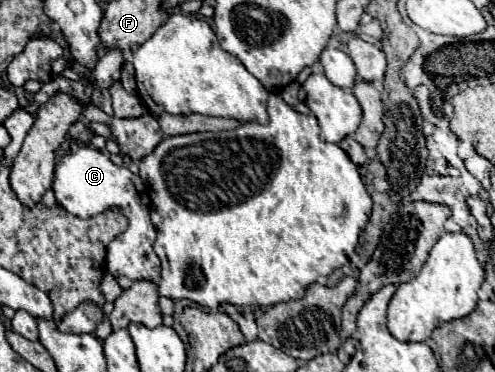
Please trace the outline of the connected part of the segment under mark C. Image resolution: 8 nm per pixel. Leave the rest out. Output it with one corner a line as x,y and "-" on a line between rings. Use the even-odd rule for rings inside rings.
84,145
60,161
54,171
52,189
58,205
76,217
90,217
106,209
118,209
128,219
128,229
108,245
106,269
114,277
126,275
132,281
160,281
160,259
152,249
156,241
156,229
150,221
150,197
138,175
134,175
128,167
114,165
102,151

